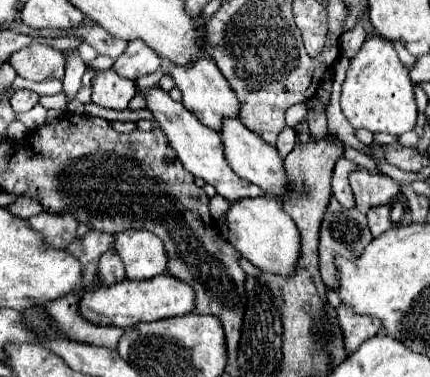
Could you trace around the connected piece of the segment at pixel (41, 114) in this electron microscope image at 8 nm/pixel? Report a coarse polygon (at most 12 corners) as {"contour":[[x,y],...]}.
{"contour":[[38,103],[27,113],[17,113],[27,129],[47,121],[47,109]]}

